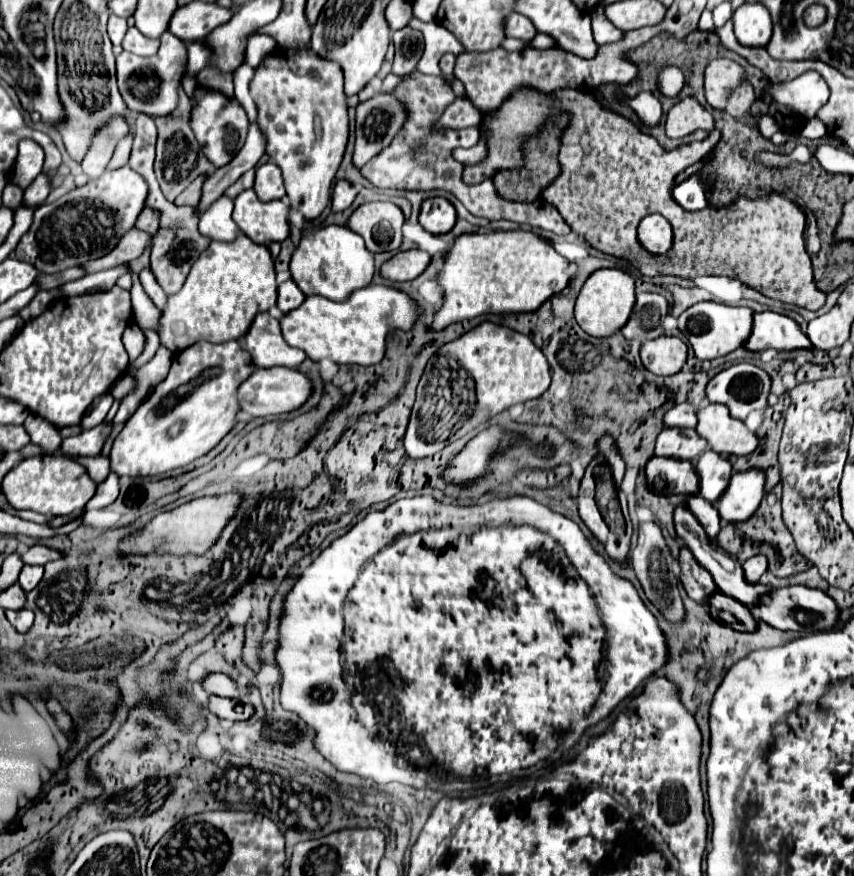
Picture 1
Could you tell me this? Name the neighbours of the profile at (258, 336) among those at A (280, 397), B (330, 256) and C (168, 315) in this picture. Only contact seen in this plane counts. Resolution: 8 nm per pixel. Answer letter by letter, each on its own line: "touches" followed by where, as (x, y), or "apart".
A: touches (277, 366)
B: apart
C: touches (251, 322)

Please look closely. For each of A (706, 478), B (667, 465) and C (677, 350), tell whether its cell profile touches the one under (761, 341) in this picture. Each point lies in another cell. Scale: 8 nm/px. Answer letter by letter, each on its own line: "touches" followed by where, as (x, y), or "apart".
A: apart
B: apart
C: apart

